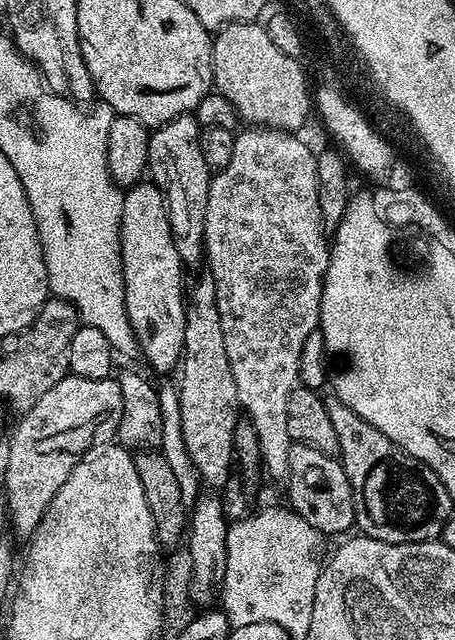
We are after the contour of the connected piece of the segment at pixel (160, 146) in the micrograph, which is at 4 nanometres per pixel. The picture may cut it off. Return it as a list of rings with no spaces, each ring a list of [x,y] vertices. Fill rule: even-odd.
[[[195,115],[178,117],[169,123],[158,126],[148,139],[148,161],[150,180],[157,186],[163,196],[167,198],[167,214],[169,227],[173,231],[173,247],[177,247],[177,255],[183,260],[184,266],[202,266],[205,261],[203,240],[205,239],[205,207],[209,199],[209,187],[213,171],[205,163],[201,155],[200,123]]]

